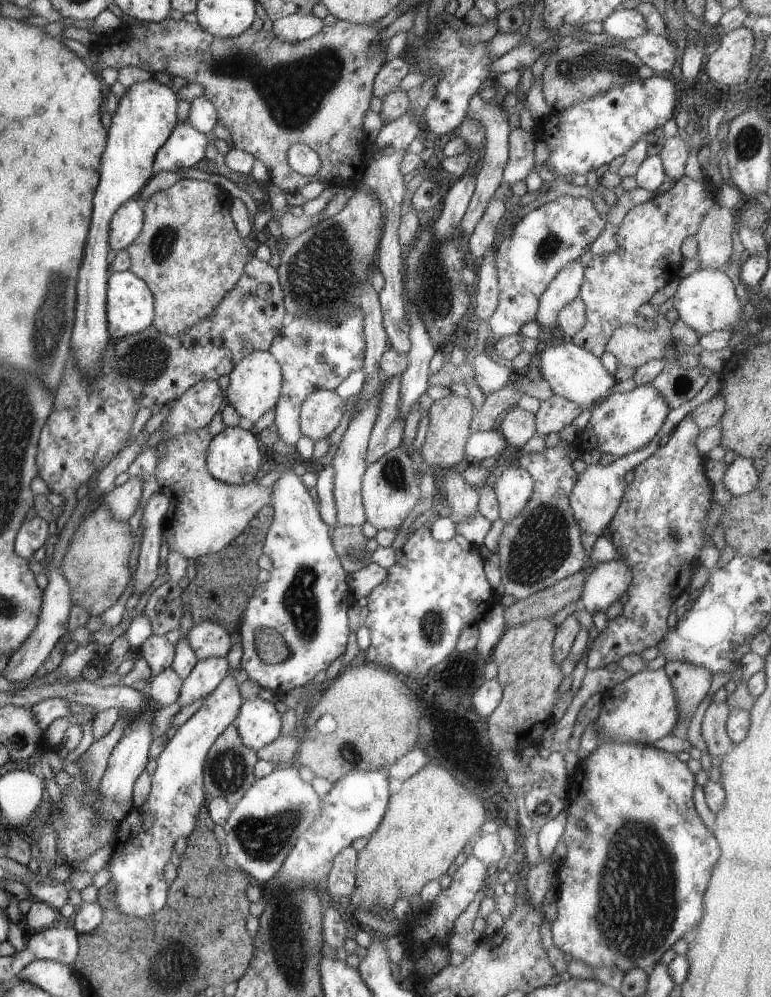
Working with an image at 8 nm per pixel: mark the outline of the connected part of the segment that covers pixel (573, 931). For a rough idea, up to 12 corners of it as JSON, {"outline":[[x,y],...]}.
{"outline":[[602,742],[567,784],[552,944],[648,971],[719,858],[684,762]]}

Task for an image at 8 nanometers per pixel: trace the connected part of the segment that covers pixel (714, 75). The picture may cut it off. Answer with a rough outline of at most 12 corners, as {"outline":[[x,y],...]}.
{"outline":[[737,27],[705,55],[710,81],[734,87],[749,76],[754,38]]}

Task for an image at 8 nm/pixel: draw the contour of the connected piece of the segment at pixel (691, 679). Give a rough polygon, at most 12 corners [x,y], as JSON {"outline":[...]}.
{"outline":[[687,662],[662,666],[677,700],[679,718],[669,736],[686,740],[711,674]]}

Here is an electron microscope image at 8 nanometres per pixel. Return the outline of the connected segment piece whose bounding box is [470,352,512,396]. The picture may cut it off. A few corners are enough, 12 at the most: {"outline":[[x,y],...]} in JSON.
{"outline":[[479,352],[470,364],[485,396],[501,390],[512,370]]}

